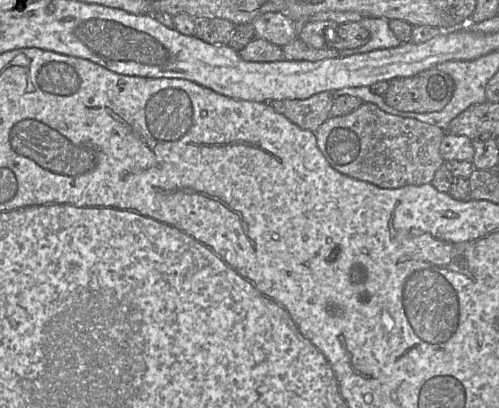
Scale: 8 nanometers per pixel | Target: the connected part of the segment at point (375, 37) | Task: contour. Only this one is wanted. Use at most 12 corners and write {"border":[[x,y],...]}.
{"border":[[364,17],[369,41],[358,48],[340,50],[337,58],[394,48],[400,40],[389,20]]}

